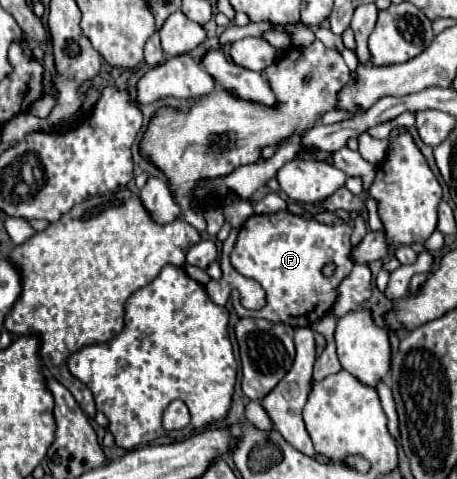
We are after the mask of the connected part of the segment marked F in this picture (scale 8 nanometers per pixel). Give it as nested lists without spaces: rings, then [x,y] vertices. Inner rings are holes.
[[[278,211],[268,215],[252,215],[240,229],[236,245],[230,253],[232,267],[254,281],[258,281],[266,291],[268,305],[260,311],[248,311],[240,305],[240,293],[232,291],[232,305],[238,317],[260,317],[268,321],[282,321],[292,327],[312,325],[324,313],[332,309],[336,299],[336,287],[352,271],[348,259],[350,251],[350,225],[334,223],[326,225],[316,219],[306,219],[290,211]],[[332,263],[334,273],[324,275],[322,269]]]

